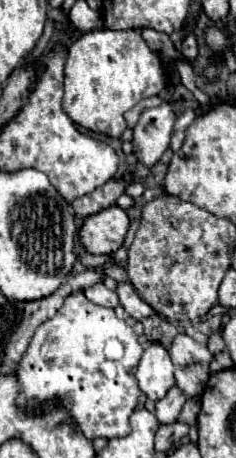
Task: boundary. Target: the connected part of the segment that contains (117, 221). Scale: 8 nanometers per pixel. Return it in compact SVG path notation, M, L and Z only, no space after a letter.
M110 206L86 218L80 228L80 240L90 254L114 254L128 232L130 218L120 206Z

